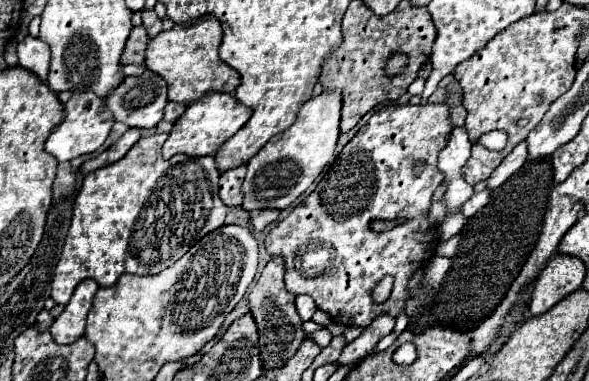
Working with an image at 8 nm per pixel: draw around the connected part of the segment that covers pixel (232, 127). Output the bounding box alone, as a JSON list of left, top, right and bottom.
[163,93,253,159]

